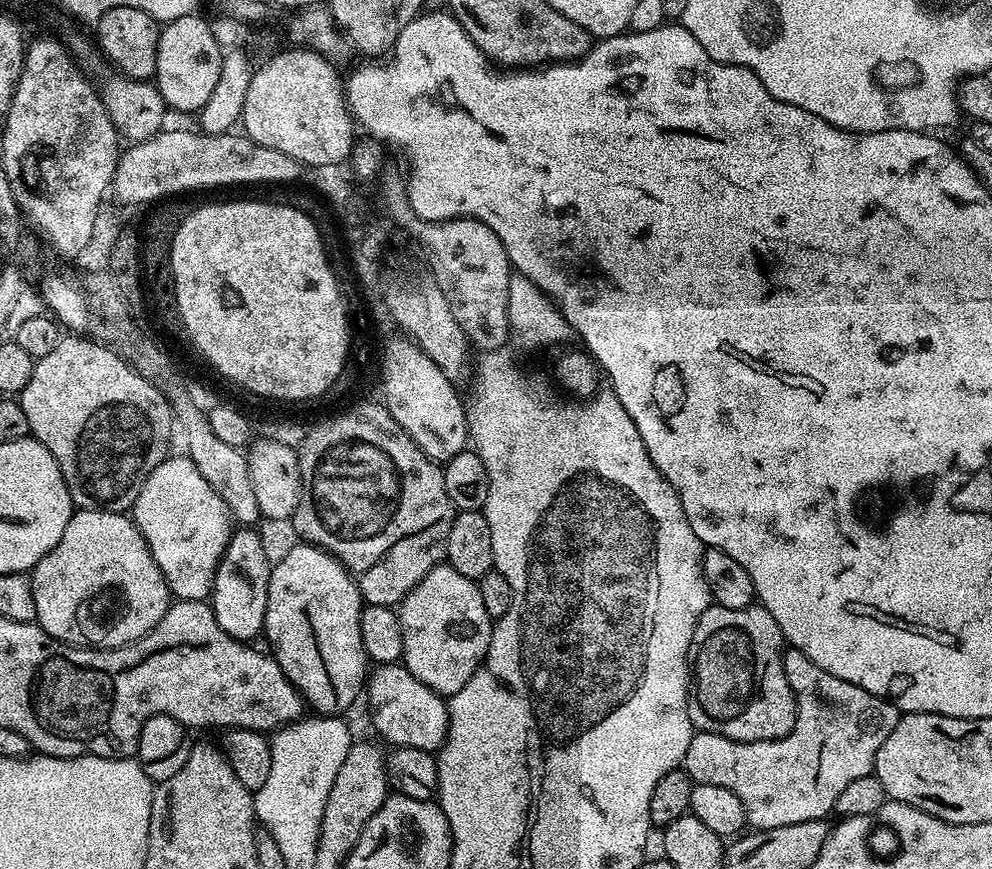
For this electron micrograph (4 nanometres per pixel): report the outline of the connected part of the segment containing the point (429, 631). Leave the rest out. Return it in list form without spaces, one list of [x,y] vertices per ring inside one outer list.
[[[441,562],[400,601],[398,611],[403,630],[404,667],[440,696],[451,698],[458,694],[484,661],[492,637],[494,622],[486,614],[479,583]]]

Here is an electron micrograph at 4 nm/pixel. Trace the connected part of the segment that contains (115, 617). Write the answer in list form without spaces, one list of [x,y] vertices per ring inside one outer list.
[[[102,510],[73,511],[58,546],[50,550],[36,567],[31,569],[35,623],[46,634],[75,648],[121,648],[123,644],[142,638],[168,612],[170,593],[168,583],[150,554],[150,546],[144,535],[136,529],[136,521],[123,512],[103,512]]]

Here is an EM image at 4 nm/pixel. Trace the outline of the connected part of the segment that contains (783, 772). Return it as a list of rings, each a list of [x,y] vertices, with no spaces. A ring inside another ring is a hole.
[[[785,647],[784,673],[796,693],[796,721],[790,734],[777,740],[747,744],[722,734],[697,731],[686,749],[682,765],[693,782],[726,786],[726,790],[738,794],[746,810],[747,823],[756,830],[825,819],[850,782],[873,775],[878,750],[882,750],[882,742],[890,738],[890,730],[894,730],[902,715],[900,709],[884,697],[870,694],[870,690],[862,690],[862,686],[854,686],[854,682],[834,678],[834,674],[822,670],[822,666],[810,662],[801,648]]]

